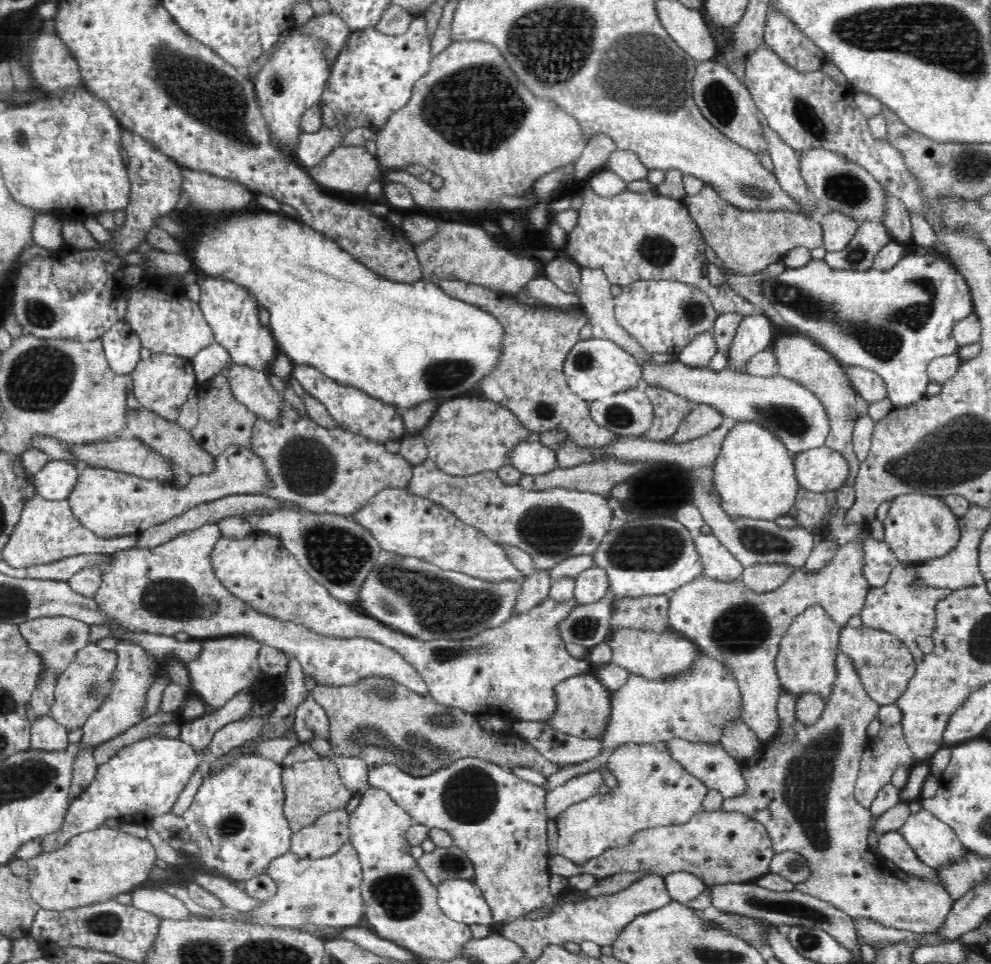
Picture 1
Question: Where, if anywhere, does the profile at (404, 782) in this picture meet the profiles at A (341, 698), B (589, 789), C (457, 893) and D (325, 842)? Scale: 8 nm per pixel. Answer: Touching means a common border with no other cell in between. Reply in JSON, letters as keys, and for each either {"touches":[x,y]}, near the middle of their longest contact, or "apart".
{"A":{"touches":[440,768]},"B":{"touches":[544,806]},"C":{"touches":[484,899]},"D":"apart"}

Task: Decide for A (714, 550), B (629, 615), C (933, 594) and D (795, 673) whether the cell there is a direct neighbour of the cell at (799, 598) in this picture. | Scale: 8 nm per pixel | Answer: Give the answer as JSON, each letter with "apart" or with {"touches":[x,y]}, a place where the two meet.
{"A":{"touches":[720,579]},"B":{"touches":[667,613]},"C":{"touches":[865,600]},"D":{"touches":[788,628]}}

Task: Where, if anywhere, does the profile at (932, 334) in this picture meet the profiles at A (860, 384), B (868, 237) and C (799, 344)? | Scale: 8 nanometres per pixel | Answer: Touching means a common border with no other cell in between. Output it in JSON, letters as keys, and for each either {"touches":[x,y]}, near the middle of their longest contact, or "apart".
{"A":{"touches":[871,371]},"B":{"touches":[843,269]},"C":{"touches":[838,361]}}

